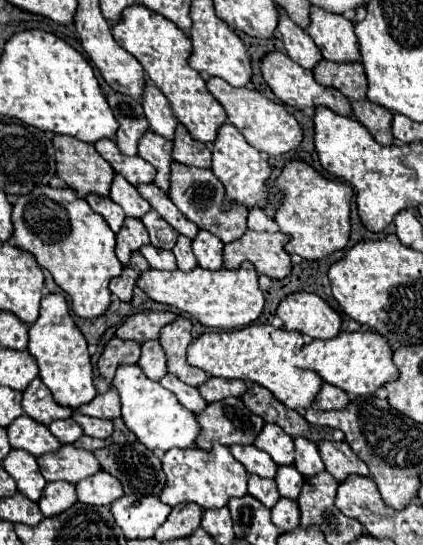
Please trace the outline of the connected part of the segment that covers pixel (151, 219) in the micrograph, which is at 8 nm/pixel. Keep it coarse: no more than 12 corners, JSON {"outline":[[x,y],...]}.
{"outline":[[153,209],[141,217],[151,243],[173,249],[179,233]]}

